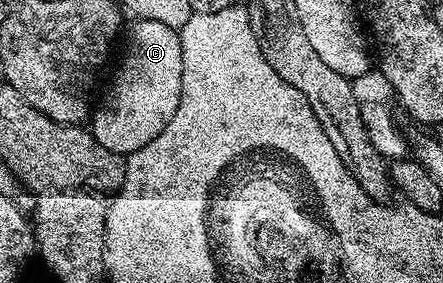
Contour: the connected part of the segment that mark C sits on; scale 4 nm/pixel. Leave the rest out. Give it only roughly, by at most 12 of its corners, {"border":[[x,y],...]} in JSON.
{"border":[[134,20],[91,113],[107,151],[147,147],[175,115],[180,32]]}

